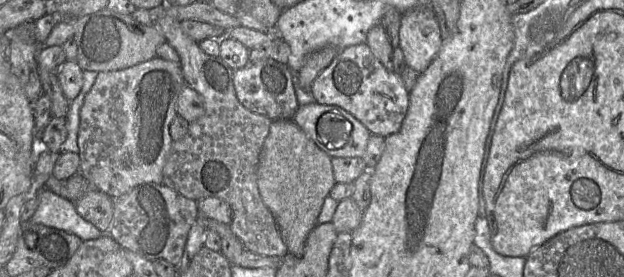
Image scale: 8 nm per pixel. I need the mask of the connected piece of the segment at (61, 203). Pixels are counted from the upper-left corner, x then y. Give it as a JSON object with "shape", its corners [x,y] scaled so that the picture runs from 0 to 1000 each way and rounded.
{"shape":[[[75,682],[58,690],[61,747],[43,801],[115,841],[131,870],[152,866],[163,848],[160,827],[125,773],[122,729],[93,708]]]}

